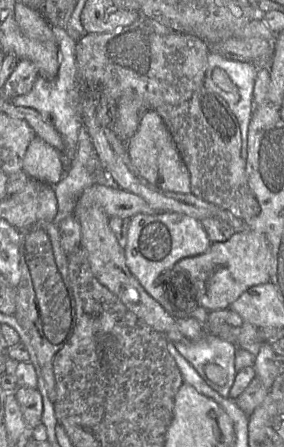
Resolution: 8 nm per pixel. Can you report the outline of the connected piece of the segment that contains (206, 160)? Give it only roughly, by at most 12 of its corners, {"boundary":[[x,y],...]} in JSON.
{"boundary":[[203,87],[155,111],[189,170],[191,193],[241,220],[260,205],[240,125]]}

